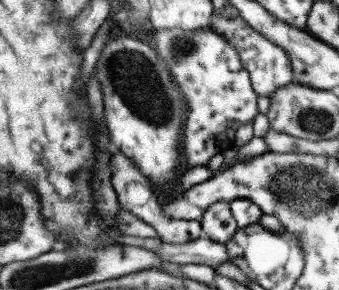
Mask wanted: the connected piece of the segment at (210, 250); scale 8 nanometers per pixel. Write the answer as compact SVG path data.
M201 235L193 241L187 241L183 245L161 242L157 251L153 251L153 254L157 254L161 262L199 263L209 265L213 269L221 261L228 261L225 244L209 239L205 235Z

